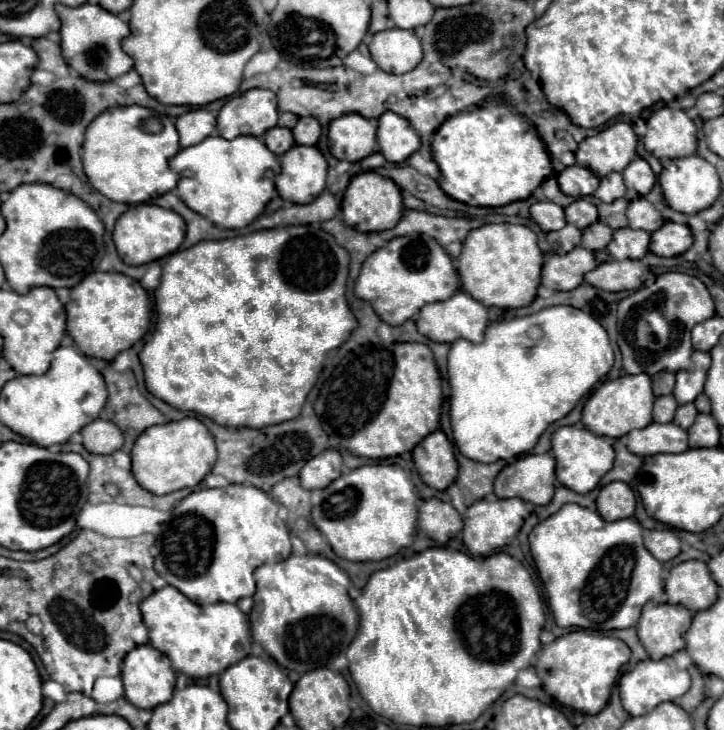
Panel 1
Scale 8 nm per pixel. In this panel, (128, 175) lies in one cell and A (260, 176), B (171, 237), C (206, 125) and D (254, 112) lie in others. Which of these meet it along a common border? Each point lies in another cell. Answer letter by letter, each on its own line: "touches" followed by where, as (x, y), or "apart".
A: touches (171, 167)
B: touches (140, 203)
C: touches (177, 134)
D: apart

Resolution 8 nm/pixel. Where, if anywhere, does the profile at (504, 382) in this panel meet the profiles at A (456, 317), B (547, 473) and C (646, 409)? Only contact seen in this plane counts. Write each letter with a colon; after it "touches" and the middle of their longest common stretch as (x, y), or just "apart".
A: touches (473, 341)
B: touches (518, 456)
C: touches (595, 387)

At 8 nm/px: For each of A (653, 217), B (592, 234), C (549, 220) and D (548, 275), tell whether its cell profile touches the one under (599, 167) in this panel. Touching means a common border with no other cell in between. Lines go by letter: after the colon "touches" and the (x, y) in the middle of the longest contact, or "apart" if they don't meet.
A: apart
B: apart
C: apart
D: apart

